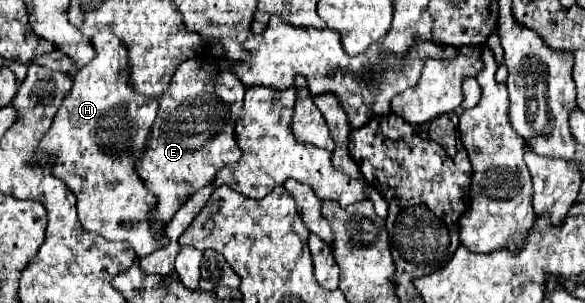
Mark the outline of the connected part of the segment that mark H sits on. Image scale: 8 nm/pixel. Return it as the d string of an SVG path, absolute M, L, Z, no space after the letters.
M98 31L92 37L92 47L96 51L96 57L86 67L76 71L72 89L62 101L62 107L58 109L50 131L38 143L34 159L38 159L38 165L48 165L54 177L68 183L70 191L76 195L78 219L86 231L102 235L108 241L126 241L132 245L138 257L144 257L168 243L166 239L154 239L150 233L148 211L154 207L154 195L144 189L142 179L134 171L134 165L138 157L142 157L142 151L146 147L150 127L156 119L158 101L146 101L140 95L134 95L134 91L130 91L126 45L118 41L112 31Z

